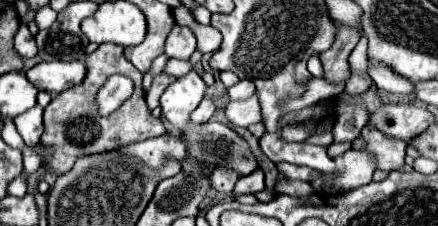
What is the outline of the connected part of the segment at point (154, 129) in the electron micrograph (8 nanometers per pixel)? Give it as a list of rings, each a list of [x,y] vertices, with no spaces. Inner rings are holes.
[[[103,43],[103,45],[99,45],[97,51],[87,55],[85,79],[79,85],[55,95],[51,99],[51,103],[45,107],[45,115],[43,115],[45,131],[43,131],[39,143],[41,143],[41,147],[49,149],[51,159],[43,167],[55,175],[61,175],[61,173],[67,173],[73,167],[75,159],[81,155],[103,153],[103,151],[111,151],[111,149],[117,149],[117,147],[123,147],[129,143],[137,143],[137,141],[143,141],[149,137],[163,135],[165,127],[163,127],[161,119],[151,115],[151,111],[143,99],[141,77],[143,77],[143,73],[125,59],[121,45]],[[115,73],[131,77],[135,89],[133,89],[133,95],[123,105],[119,105],[119,109],[115,109],[107,117],[101,117],[97,113],[95,97],[97,97],[97,91],[101,89],[101,85]]]

